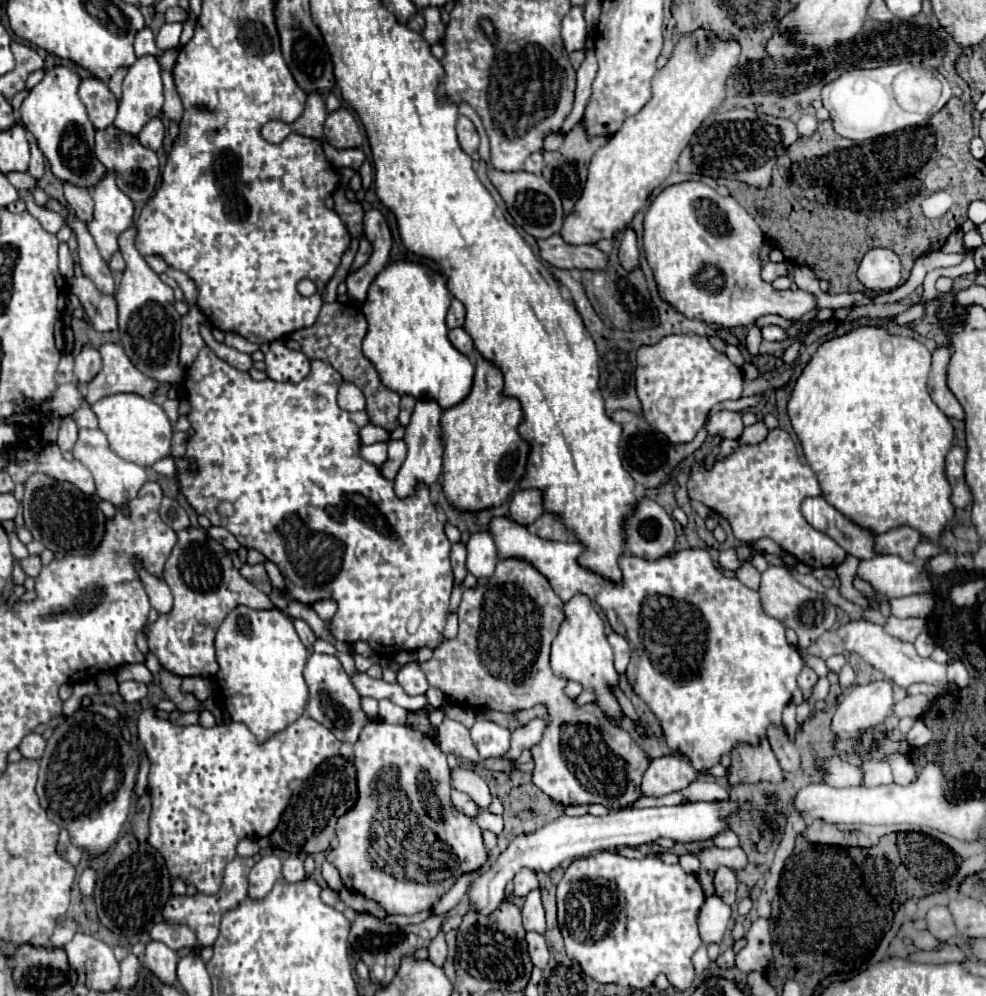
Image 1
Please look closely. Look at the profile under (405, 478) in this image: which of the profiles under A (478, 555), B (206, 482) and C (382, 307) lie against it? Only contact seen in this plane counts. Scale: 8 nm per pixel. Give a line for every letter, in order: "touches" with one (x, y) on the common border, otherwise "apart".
A: apart
B: touches (410, 494)
C: touches (434, 399)

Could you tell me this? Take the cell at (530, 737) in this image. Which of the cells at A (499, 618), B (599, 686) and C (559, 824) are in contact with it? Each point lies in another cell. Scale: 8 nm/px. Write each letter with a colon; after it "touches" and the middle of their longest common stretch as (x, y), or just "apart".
A: touches (543, 733)
B: apart
C: apart

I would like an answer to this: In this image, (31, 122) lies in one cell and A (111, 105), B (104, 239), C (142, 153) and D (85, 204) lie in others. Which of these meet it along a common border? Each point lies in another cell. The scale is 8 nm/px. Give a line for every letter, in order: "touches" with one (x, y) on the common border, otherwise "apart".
A: touches (85, 106)
B: touches (98, 180)
C: touches (95, 153)
D: touches (77, 185)

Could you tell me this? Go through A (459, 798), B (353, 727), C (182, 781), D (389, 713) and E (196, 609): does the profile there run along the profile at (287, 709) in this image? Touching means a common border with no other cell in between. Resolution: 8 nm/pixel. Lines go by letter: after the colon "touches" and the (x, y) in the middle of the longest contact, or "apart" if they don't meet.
A: apart
B: touches (306, 683)
C: touches (271, 735)
D: apart
E: touches (245, 606)

